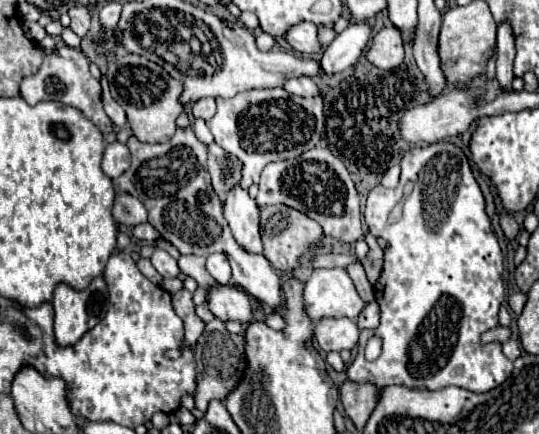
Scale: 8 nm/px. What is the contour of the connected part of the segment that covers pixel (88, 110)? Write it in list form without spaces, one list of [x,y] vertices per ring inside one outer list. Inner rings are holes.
[[[61,45],[61,51],[47,53],[43,59],[41,69],[35,75],[23,77],[21,81],[21,97],[29,103],[41,103],[41,101],[59,101],[71,107],[77,107],[83,111],[83,115],[101,131],[101,133],[113,133],[119,127],[105,115],[103,101],[101,101],[101,85],[99,81],[89,73],[89,59],[81,49],[73,49],[67,45]]]

